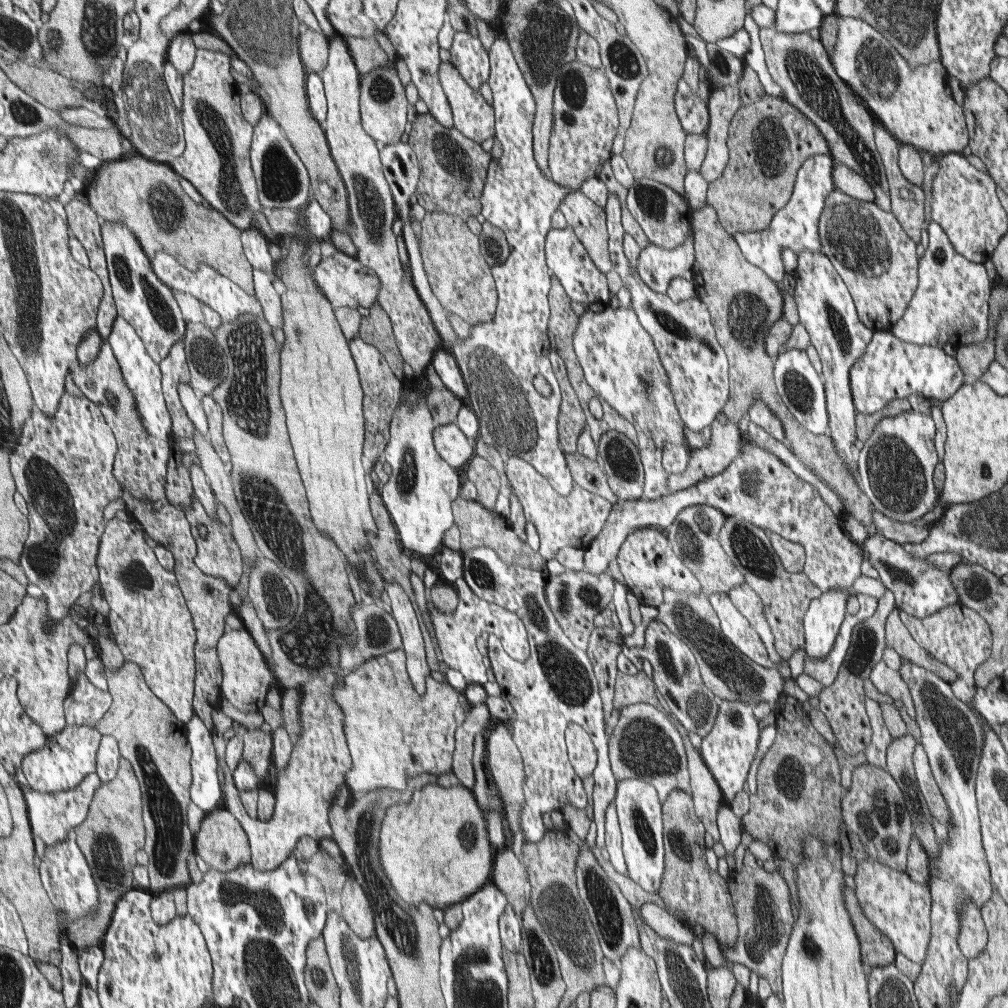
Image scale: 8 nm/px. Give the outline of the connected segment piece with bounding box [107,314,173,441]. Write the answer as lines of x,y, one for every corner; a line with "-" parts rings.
117,314
112,326
112,331
107,340
113,348
113,354
116,355
117,362
120,364
125,382
133,392
142,425
146,427
146,432
156,439
167,440
173,432
173,416
169,414
168,404
165,402
164,388
161,387
160,364
154,362
148,348
145,347
137,334
136,328
124,317

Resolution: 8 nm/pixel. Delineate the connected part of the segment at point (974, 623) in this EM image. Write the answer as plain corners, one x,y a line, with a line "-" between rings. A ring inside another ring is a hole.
952,603
926,618
916,618
898,608
902,623
910,631
913,639
925,648
934,658
949,666
958,677
950,683
954,696
972,707
972,700
977,692
974,673
976,667
984,662
992,652
992,632
986,623
974,610
962,603

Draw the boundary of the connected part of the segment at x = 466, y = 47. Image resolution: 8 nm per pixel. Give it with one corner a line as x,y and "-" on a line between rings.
456,31
449,51
450,62
475,90
479,91
484,82
489,82
489,52
478,37
470,32

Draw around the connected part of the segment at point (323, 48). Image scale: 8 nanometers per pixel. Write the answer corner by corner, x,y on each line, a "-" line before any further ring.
307,28
301,36
301,56
306,68
321,73
329,62
329,39
321,29

